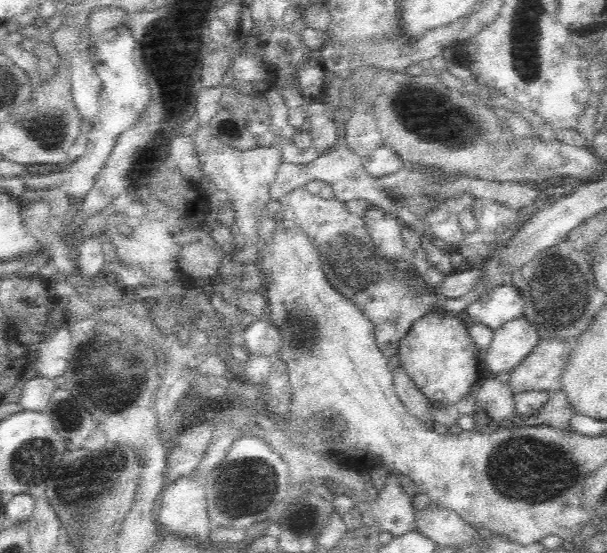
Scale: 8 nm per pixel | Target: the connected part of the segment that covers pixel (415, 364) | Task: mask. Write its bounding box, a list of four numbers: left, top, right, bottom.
[397,310,482,408]

